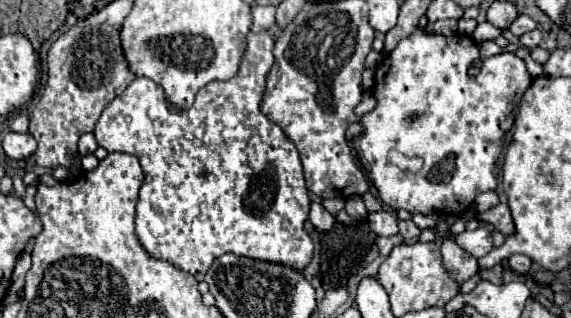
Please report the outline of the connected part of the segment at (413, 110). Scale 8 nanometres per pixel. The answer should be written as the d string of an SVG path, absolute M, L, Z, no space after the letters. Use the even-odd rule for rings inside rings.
M418 28L408 38L404 38L376 70L374 96L378 106L362 116L360 122L364 124L366 132L354 140L354 148L384 204L392 206L394 210L406 208L412 214L448 212L462 216L480 192L496 188L496 160L502 152L502 138L514 124L512 110L518 96L524 94L530 86L530 74L522 58L512 52L502 52L484 58L480 62L480 72L470 76L468 68L480 58L478 44L466 34L454 34L446 38L442 34L424 32ZM392 148L404 152L406 156L420 156L424 160L422 168L418 172L408 172L390 160L384 160Z

